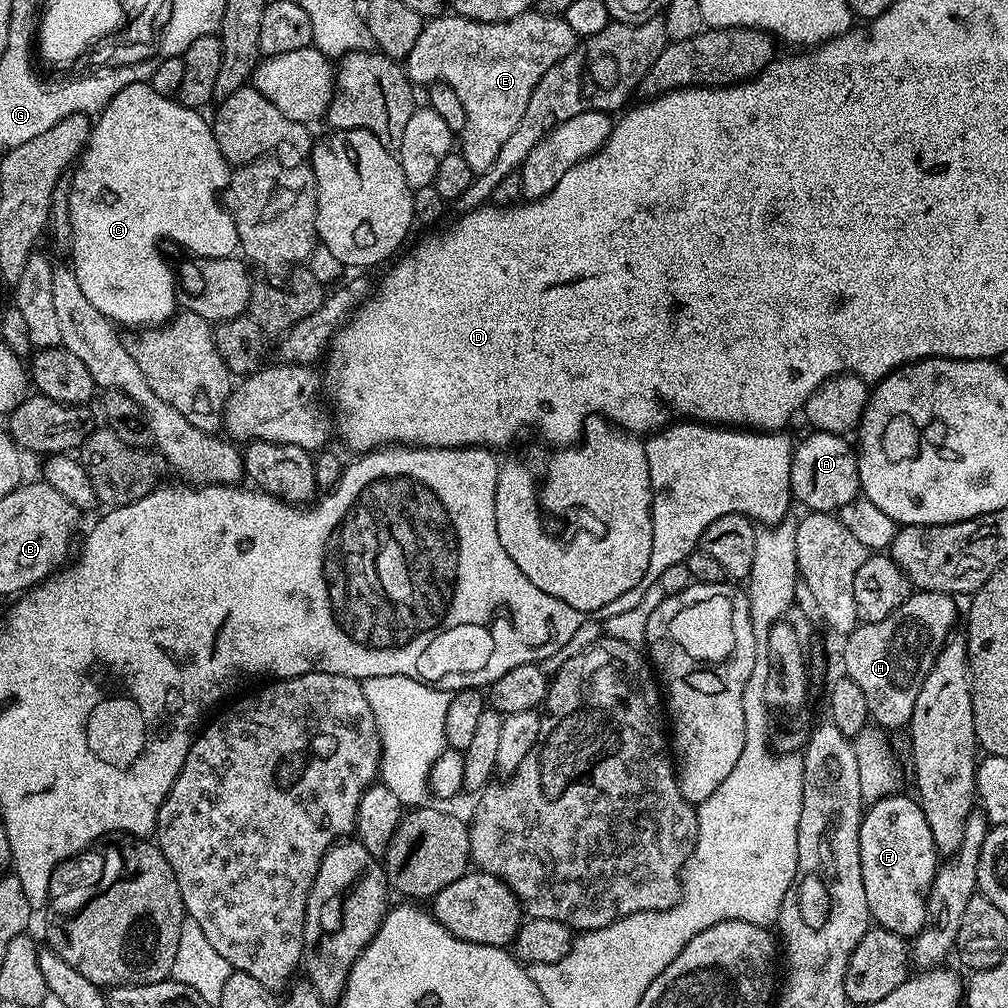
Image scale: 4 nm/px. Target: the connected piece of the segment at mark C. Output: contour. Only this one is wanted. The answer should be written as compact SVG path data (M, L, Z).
M141 82L126 86L122 90L111 93L109 100L112 101L109 104L107 101L99 115L95 117L92 132L88 135L88 143L84 151L80 153L78 163L70 176L72 181L72 189L68 199L68 213L72 227L72 243L70 245L72 261L70 261L70 267L76 273L76 281L82 294L86 294L86 298L90 298L90 306L94 306L94 310L101 312L107 320L111 320L117 326L133 324L131 327L136 330L155 328L168 323L178 308L178 296L176 300L176 292L172 289L172 272L168 269L167 262L162 257L156 256L156 240L173 240L178 247L185 248L186 251L193 252L196 258L205 260L230 256L237 251L236 224L233 222L231 214L225 212L222 207L222 193L228 184L230 165L214 138L211 123L207 119L203 120L200 117L203 115L197 109L182 106L179 100L171 96L158 94L152 89L151 83Z

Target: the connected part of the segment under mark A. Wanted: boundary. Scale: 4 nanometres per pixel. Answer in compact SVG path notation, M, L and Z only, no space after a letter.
M815 430L807 433L801 444L797 443L792 450L790 466L790 486L792 495L797 501L805 504L805 509L813 512L839 513L846 502L861 495L860 475L858 474L857 453L847 443L845 437L835 436L829 432Z

